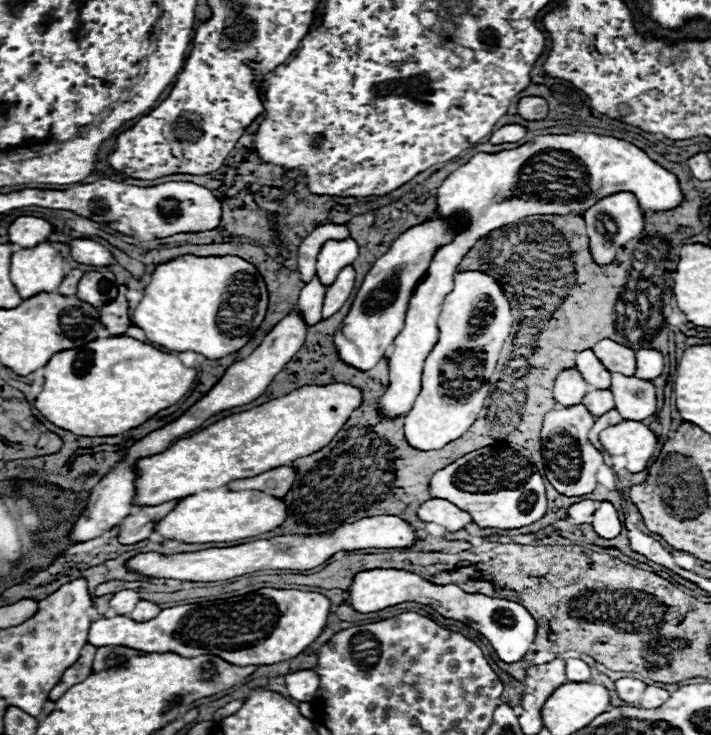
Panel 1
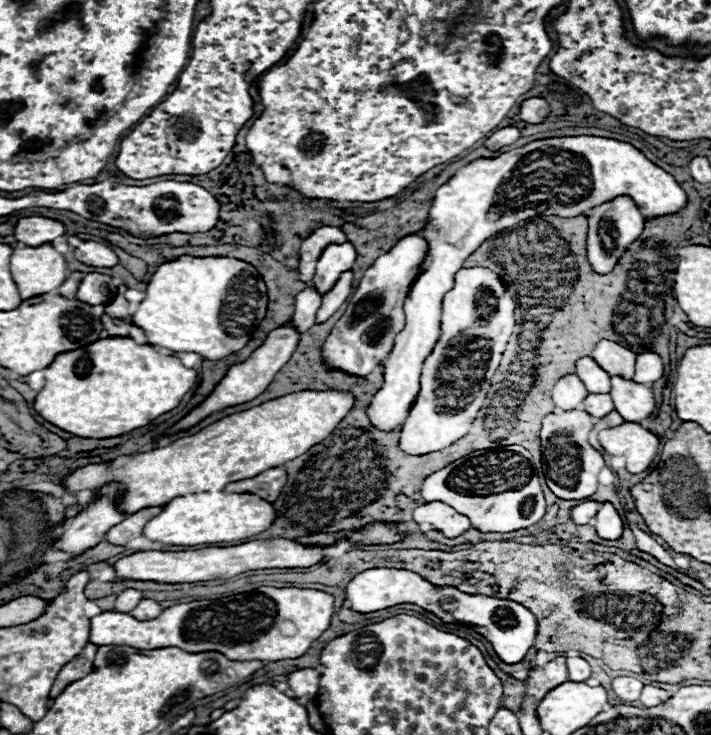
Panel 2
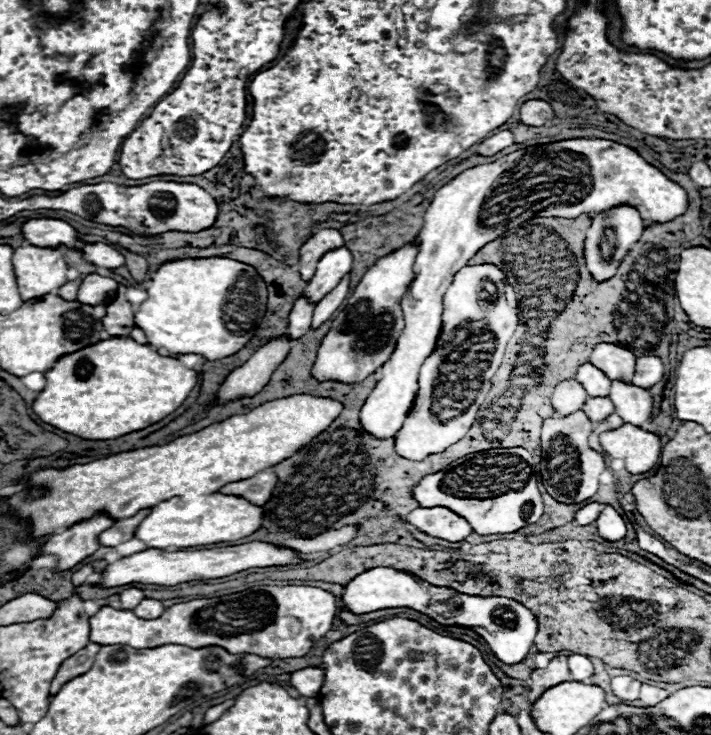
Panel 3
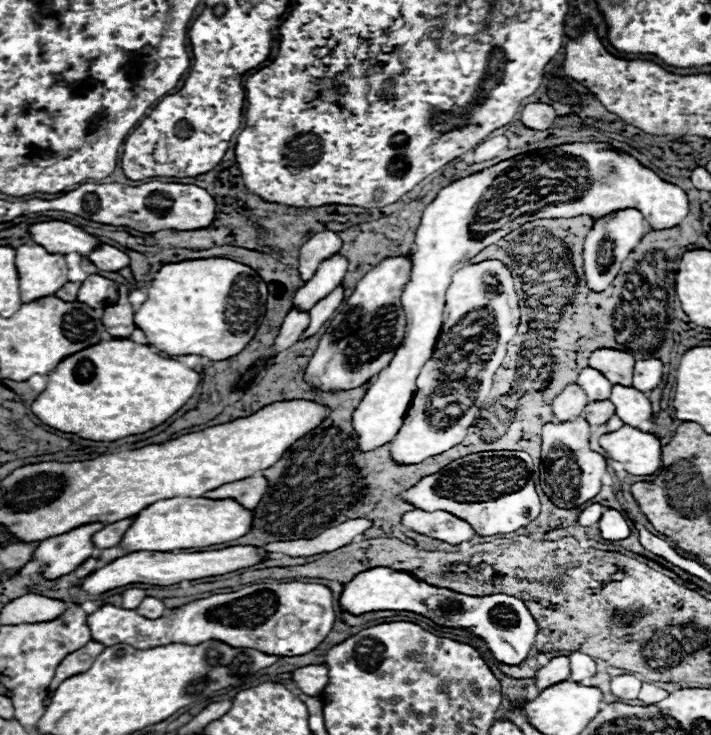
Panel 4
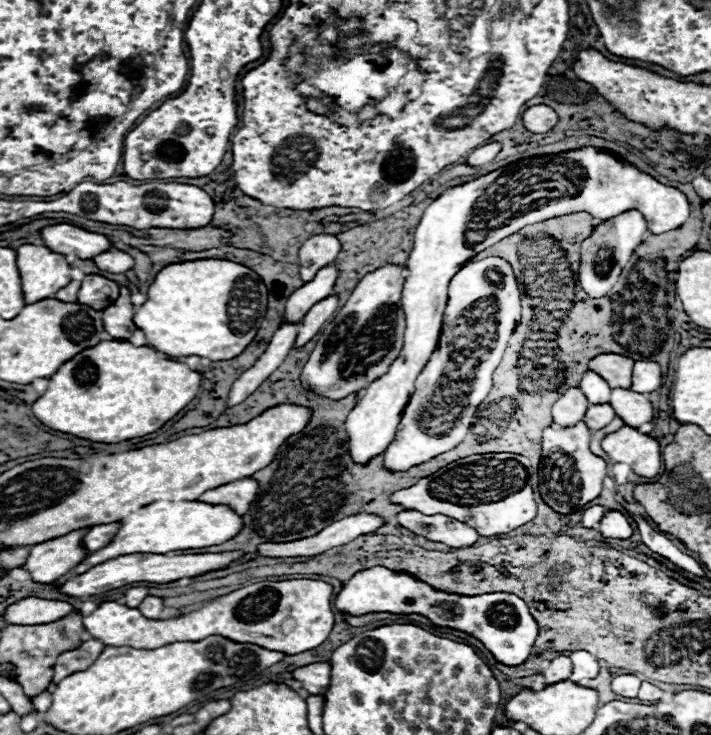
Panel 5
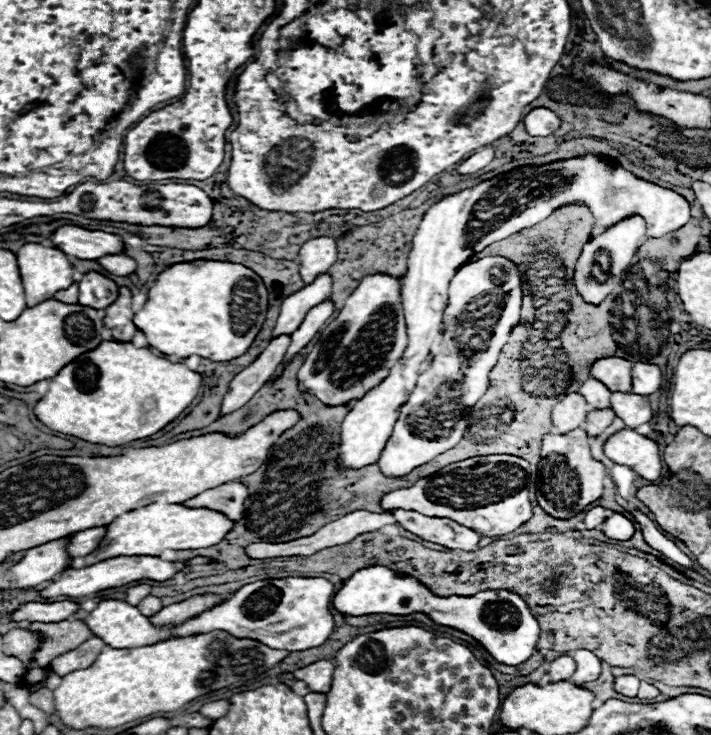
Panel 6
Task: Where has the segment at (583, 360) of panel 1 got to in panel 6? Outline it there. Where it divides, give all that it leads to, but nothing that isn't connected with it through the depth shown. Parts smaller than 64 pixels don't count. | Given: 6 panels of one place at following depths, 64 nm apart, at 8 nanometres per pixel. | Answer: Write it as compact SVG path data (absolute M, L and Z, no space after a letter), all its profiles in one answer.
M592 376L580 386L580 396L588 400L590 408L610 408L610 390Z

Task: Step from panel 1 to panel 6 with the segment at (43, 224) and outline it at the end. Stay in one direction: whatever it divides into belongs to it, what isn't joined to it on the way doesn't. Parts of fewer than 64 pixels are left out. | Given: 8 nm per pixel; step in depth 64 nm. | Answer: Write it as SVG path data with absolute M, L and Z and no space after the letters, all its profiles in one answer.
M62 226L52 234L58 250L82 260L98 260L108 254L122 254L124 242L118 234L102 230L84 230L80 226Z

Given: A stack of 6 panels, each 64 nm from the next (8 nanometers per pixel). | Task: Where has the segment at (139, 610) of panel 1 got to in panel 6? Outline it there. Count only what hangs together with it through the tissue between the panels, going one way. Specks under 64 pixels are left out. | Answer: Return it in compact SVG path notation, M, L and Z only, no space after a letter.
M146 596L144 600L140 600L138 608L140 608L140 612L142 612L144 616L152 616L152 614L156 614L156 612L162 608L162 602L160 602L160 598L156 598L156 596Z

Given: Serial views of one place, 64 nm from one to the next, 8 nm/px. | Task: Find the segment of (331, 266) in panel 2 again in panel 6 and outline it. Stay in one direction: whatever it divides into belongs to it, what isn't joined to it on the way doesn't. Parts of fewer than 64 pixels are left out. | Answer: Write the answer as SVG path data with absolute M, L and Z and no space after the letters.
M322 274L312 284L304 286L302 290L294 292L292 296L284 298L272 338L282 336L282 334L290 336L292 332L296 332L296 328L302 324L308 310L314 308L316 304L322 304L324 300L328 300L330 292L332 292L332 278L330 278L330 274Z

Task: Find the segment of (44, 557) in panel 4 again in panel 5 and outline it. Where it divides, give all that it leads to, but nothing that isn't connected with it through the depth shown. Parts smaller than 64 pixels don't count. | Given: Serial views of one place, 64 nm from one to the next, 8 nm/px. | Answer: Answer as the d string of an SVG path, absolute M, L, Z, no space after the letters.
M82 528L80 532L70 532L66 536L32 546L22 570L30 572L30 580L38 584L54 584L86 556L84 548L80 546L86 532L88 528Z

